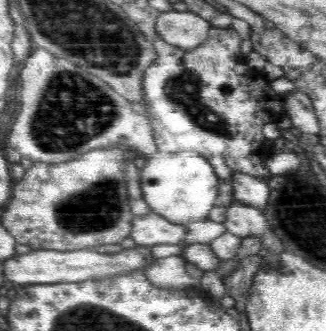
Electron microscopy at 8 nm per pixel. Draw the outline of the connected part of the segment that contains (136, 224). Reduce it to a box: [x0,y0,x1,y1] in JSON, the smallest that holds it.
[129,211,186,246]

